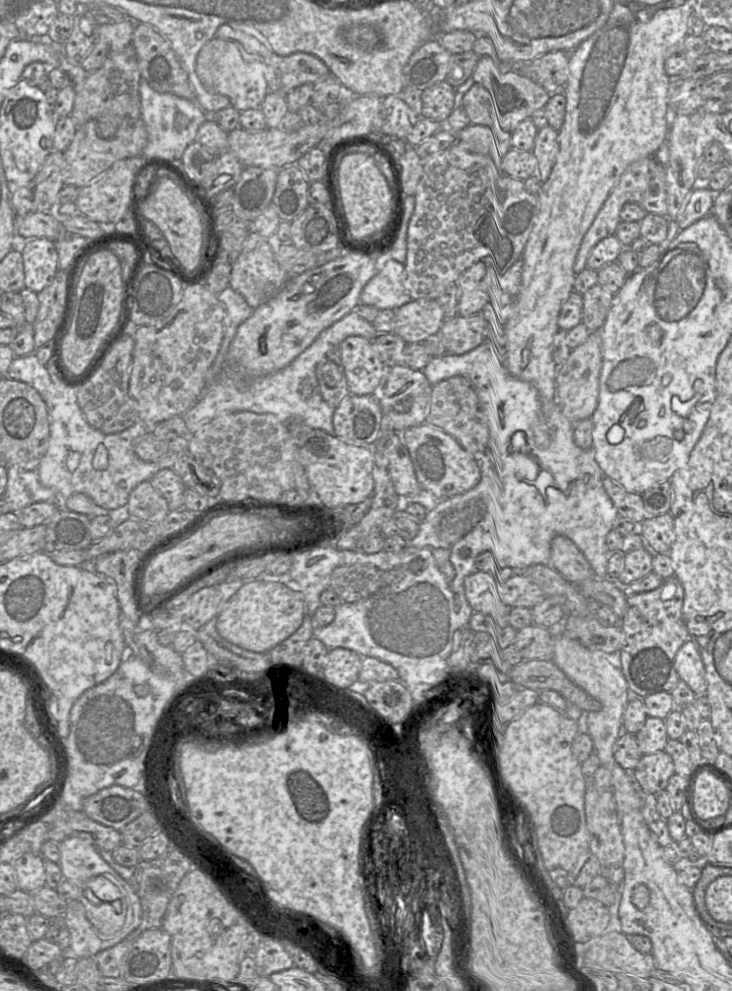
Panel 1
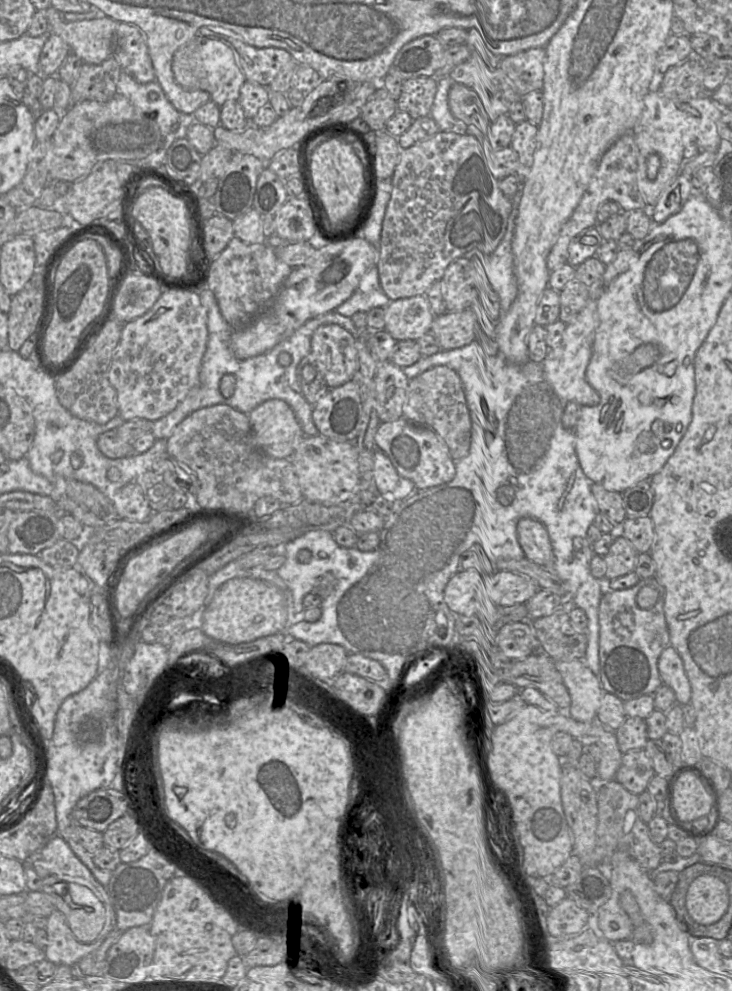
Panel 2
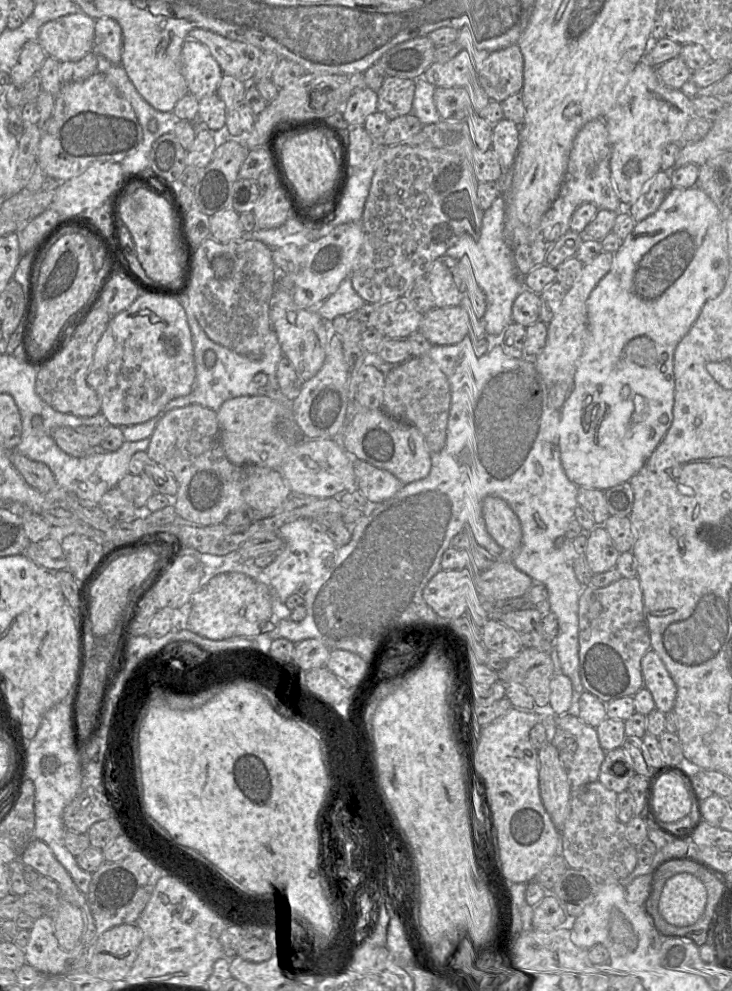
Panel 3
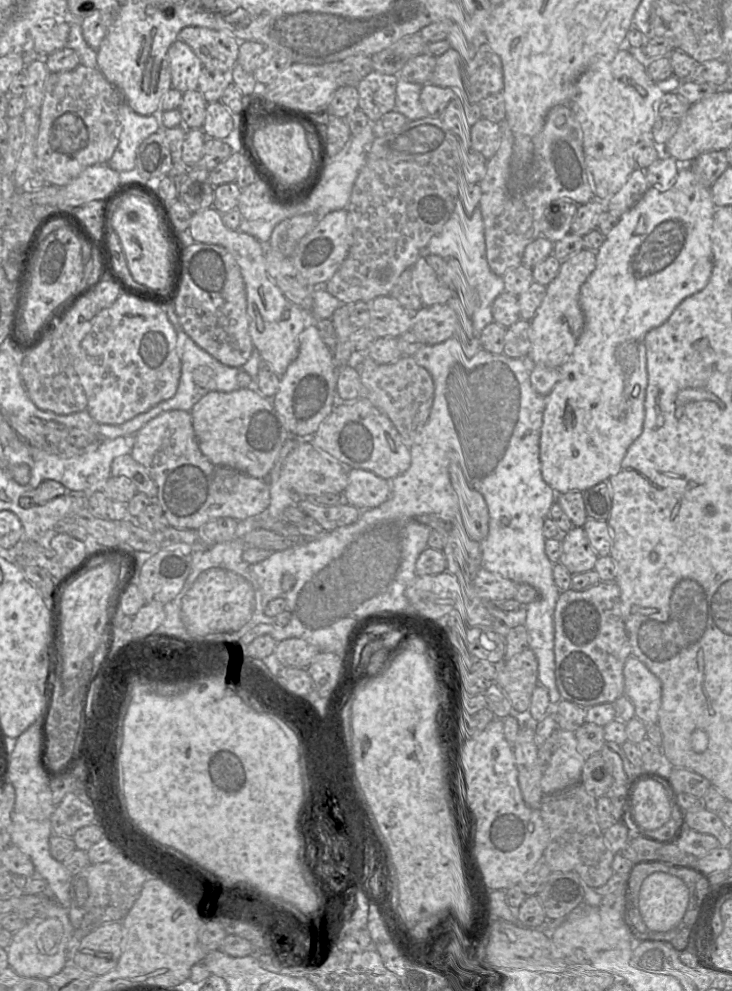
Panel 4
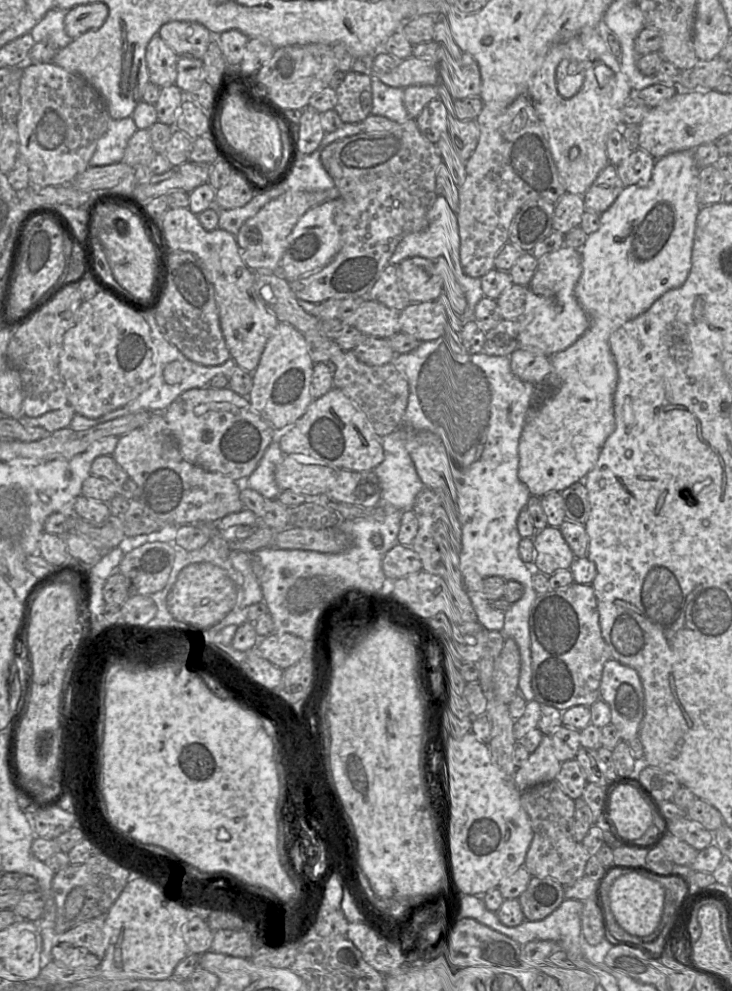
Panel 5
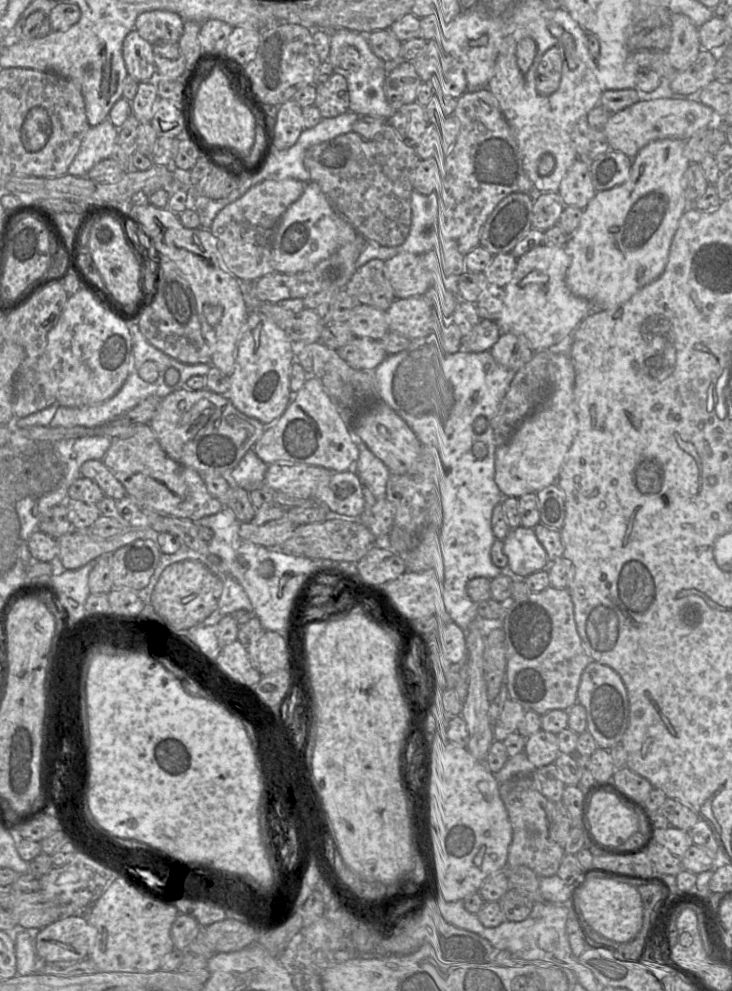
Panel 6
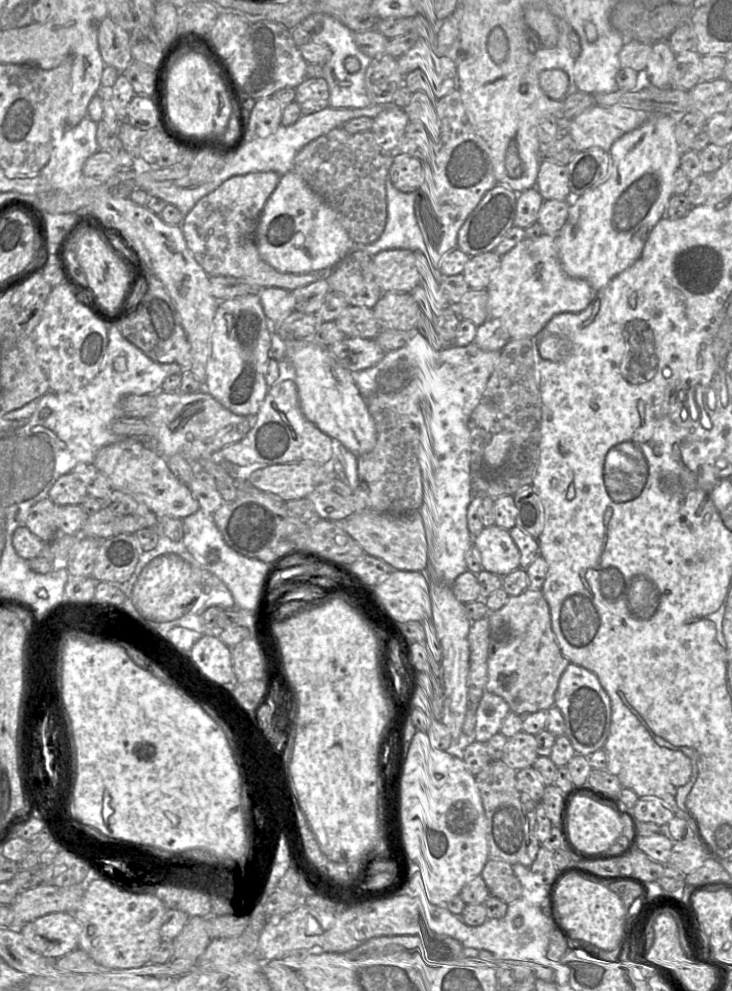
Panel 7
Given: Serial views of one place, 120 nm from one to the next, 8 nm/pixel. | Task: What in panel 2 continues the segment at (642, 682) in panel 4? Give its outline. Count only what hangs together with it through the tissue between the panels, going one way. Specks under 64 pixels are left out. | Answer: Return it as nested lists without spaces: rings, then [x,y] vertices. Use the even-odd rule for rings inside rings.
[[[668,647],[661,653],[658,669],[663,684],[674,691],[677,703],[688,704],[691,698],[691,686],[683,662],[675,649]]]

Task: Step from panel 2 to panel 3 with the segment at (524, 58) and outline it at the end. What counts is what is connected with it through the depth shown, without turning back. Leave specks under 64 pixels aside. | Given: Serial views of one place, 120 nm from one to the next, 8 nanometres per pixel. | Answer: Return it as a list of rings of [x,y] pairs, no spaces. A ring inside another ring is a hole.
[[[517,44],[490,52],[478,70],[478,82],[492,101],[502,102],[521,92],[523,64]]]

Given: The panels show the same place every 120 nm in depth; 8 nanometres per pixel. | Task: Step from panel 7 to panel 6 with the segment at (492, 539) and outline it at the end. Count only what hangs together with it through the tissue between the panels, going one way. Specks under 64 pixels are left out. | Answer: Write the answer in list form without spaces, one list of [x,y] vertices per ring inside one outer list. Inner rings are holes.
[[[532,528],[511,529],[502,543],[510,574],[526,577],[538,571],[547,571],[552,562]]]

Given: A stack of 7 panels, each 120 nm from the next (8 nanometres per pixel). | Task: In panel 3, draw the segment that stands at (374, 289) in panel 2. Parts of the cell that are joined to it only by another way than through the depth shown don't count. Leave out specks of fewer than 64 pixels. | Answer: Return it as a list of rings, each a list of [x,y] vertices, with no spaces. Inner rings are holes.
[[[349,278],[345,279],[335,293],[317,307],[317,313],[324,319],[332,321],[338,316],[353,314],[366,304],[352,286]]]

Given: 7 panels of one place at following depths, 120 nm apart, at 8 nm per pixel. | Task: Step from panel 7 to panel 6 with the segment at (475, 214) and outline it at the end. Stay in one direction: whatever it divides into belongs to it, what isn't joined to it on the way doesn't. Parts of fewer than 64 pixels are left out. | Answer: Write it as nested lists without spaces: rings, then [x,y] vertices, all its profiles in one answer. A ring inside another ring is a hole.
[[[511,193],[503,198],[481,228],[480,246],[493,255],[511,253],[533,229],[533,205],[534,197],[526,193]]]

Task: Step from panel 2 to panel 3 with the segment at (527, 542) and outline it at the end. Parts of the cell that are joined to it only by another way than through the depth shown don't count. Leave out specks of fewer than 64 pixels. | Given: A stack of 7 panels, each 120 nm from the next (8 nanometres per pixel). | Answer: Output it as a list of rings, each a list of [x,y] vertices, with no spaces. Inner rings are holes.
[[[496,496],[482,501],[482,514],[486,529],[492,538],[508,553],[514,553],[522,540],[521,523],[510,506]]]

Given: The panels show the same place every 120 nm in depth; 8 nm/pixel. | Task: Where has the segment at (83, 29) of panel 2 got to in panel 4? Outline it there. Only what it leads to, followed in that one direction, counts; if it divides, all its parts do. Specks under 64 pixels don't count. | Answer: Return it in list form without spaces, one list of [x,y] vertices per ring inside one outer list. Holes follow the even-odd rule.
[[[68,22],[55,24],[54,27],[37,27],[29,38],[29,47],[23,49],[26,65],[29,61],[44,58],[67,45],[71,26]]]

